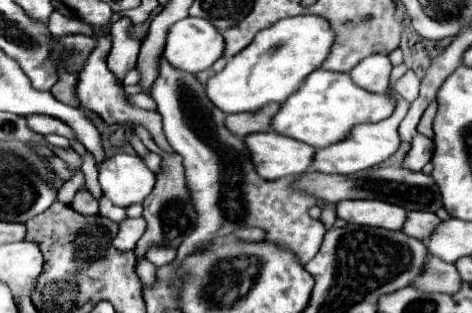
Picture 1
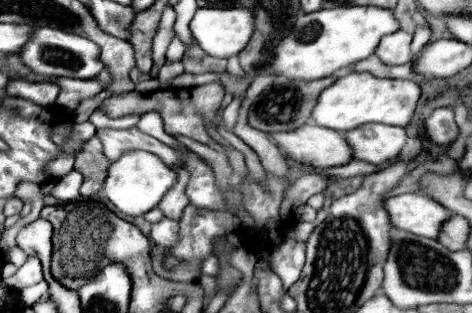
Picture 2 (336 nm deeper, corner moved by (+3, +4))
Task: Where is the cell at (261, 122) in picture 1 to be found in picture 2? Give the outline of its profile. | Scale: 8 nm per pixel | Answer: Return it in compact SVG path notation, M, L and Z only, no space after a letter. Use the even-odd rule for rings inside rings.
M328 76L324 80L290 80L284 84L272 84L270 88L266 88L250 106L248 110L248 124L252 128L258 128L266 134L274 134L274 132L292 132L304 124L310 122L312 110L318 102L318 96L322 90L326 90L330 84L336 82L336 76Z

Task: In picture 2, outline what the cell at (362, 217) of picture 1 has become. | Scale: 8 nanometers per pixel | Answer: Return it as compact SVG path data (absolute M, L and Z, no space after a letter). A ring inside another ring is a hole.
M410 192L392 196L384 202L390 214L390 222L402 230L436 240L442 224L450 218L450 212L442 204L436 204L428 194Z

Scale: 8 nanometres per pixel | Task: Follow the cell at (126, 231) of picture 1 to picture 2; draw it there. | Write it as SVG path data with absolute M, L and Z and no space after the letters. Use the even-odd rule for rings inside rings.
M164 218L158 224L152 224L152 234L150 234L152 242L156 246L164 246L164 248L174 248L176 240L178 240L178 222Z

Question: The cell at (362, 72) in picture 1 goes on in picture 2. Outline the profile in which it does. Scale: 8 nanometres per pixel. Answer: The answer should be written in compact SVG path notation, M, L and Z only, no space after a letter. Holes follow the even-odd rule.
M398 30L380 40L380 44L376 48L376 56L384 64L408 64L412 60L410 42L412 42L412 34Z

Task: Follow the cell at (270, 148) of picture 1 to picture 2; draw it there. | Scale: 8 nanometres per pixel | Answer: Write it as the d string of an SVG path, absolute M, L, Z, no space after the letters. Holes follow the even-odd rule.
M306 124L304 128L296 128L296 132L278 132L272 136L278 144L280 150L284 150L290 158L302 162L302 164L312 164L314 168L332 168L332 166L342 166L352 160L352 148L346 142L346 138L330 128L318 126L318 124Z

